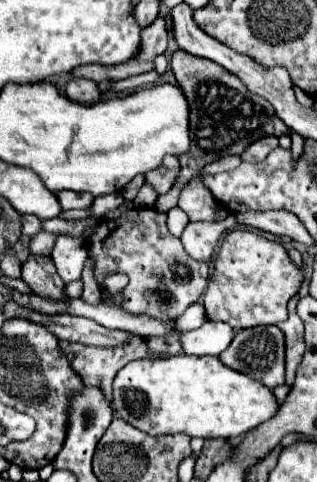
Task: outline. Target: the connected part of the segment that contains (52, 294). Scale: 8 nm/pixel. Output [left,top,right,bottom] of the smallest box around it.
[23,254,65,298]

